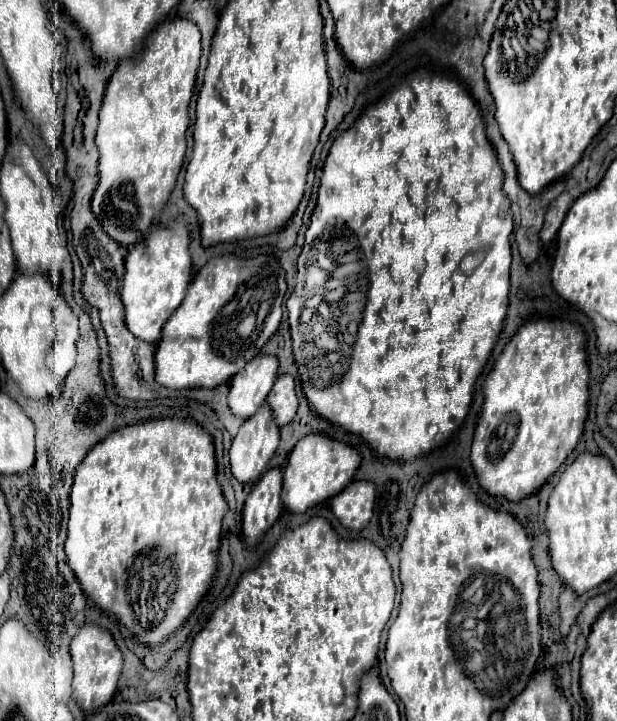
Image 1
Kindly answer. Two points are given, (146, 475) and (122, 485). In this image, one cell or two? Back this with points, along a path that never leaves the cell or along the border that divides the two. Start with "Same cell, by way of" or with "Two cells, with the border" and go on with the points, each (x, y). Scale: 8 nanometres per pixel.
Same cell, by way of (146, 476)

